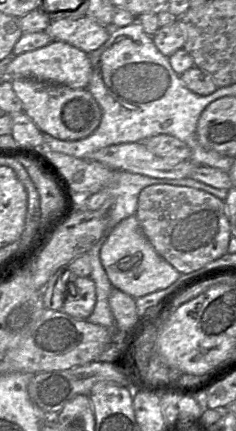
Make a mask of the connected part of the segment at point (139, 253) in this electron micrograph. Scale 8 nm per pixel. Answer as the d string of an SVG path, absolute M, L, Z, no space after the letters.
M136 215L115 226L100 250L100 260L111 285L133 298L165 289L180 277L180 273L157 253L145 237Z

